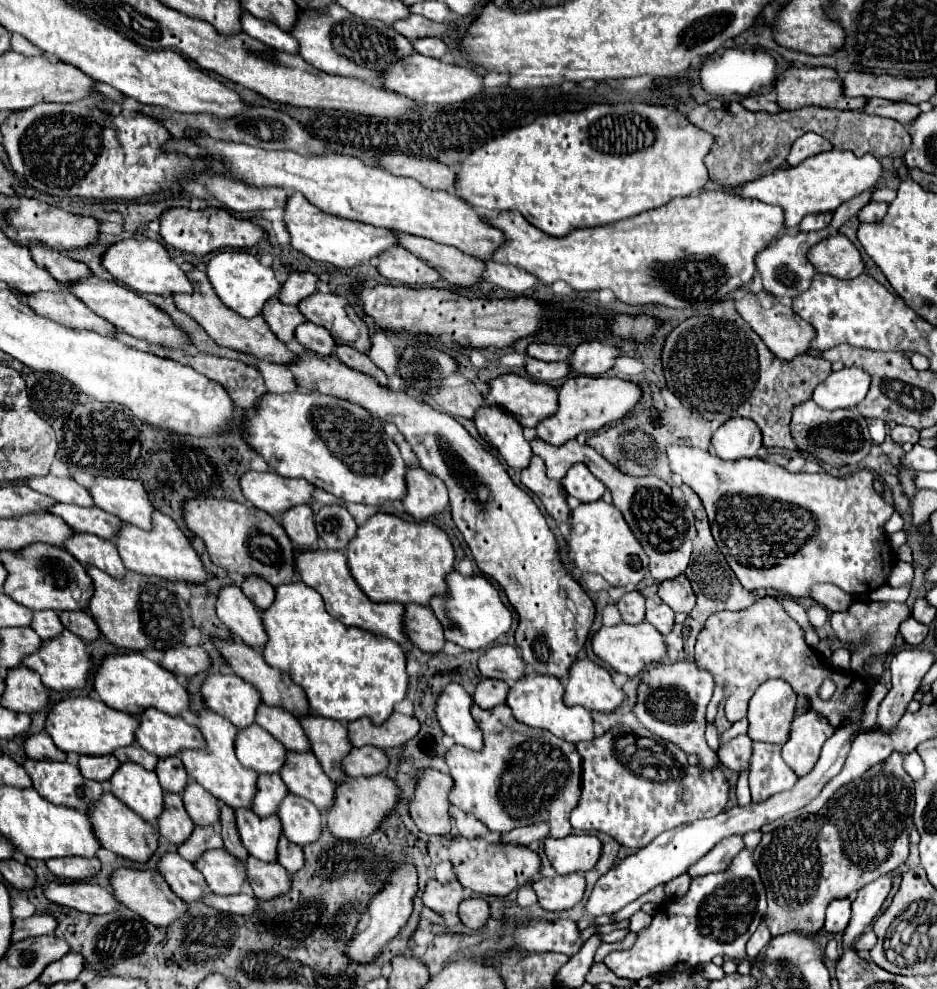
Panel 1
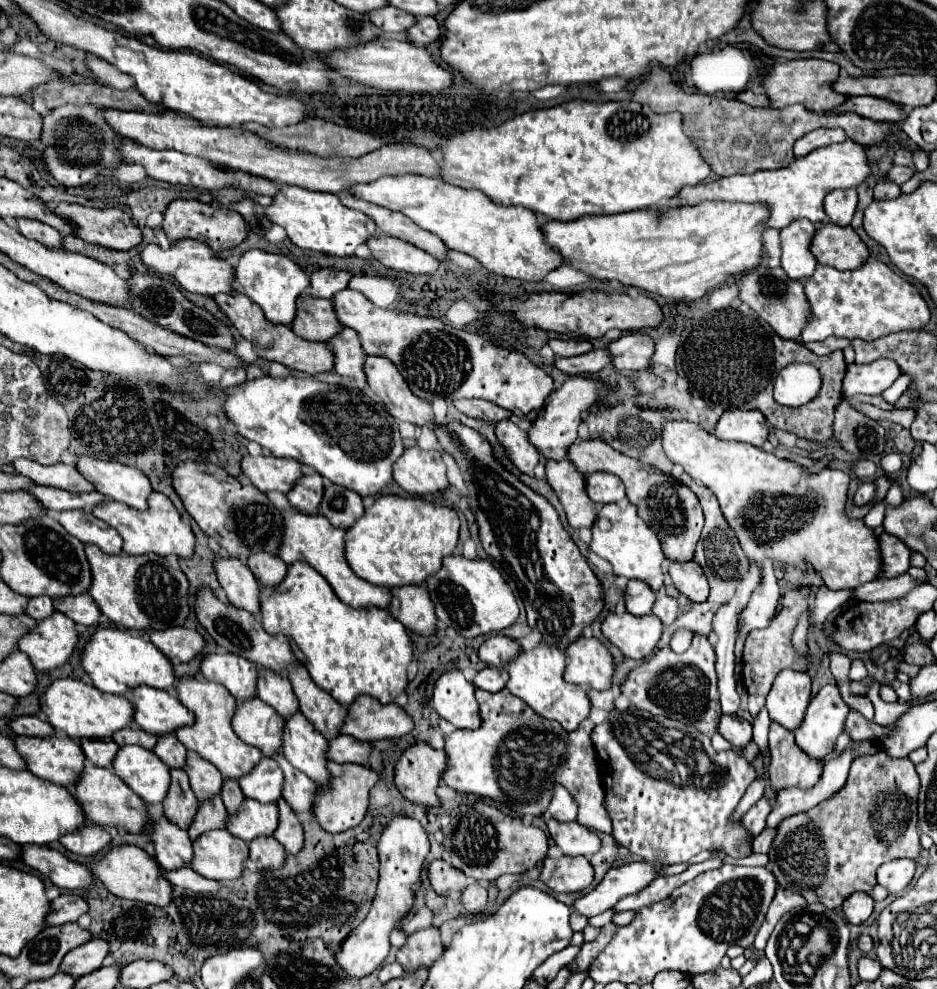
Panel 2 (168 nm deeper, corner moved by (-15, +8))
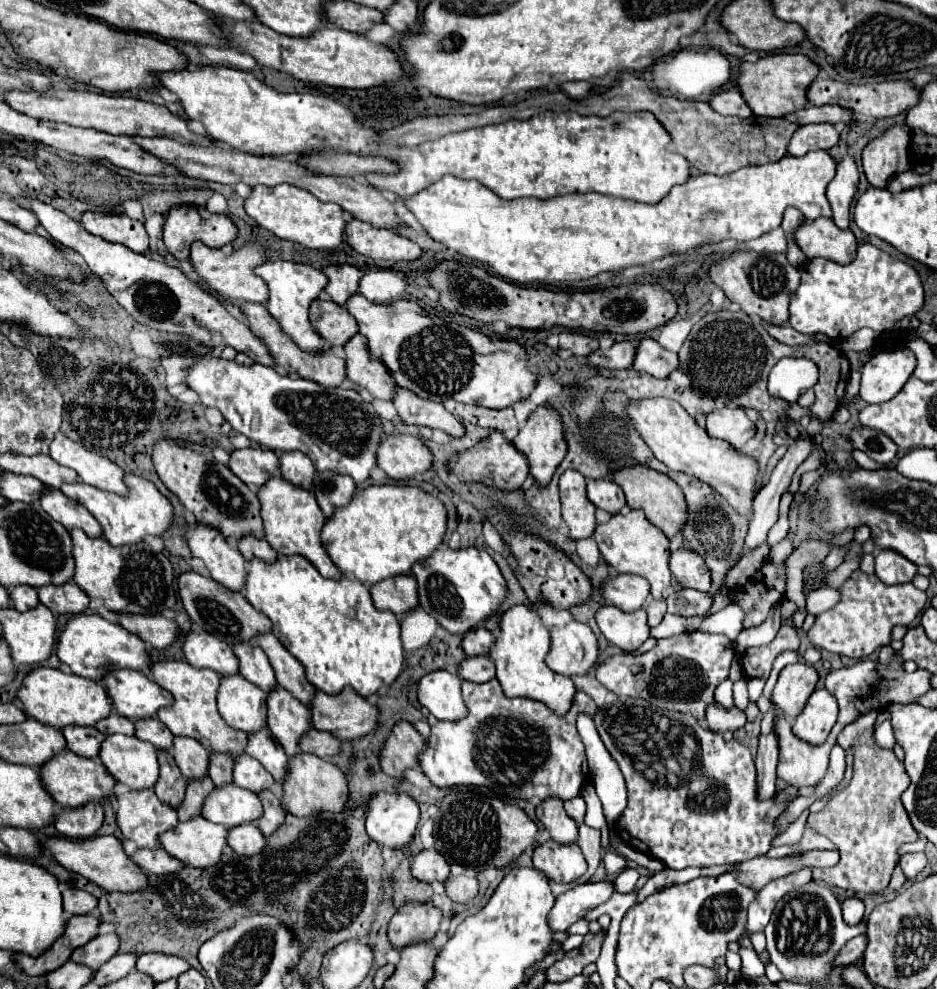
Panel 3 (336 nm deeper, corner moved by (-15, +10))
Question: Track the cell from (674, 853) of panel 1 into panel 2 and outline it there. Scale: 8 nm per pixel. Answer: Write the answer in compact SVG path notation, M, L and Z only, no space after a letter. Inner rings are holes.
M635 861L635 863L627 863L623 867L609 869L607 875L603 877L603 881L593 891L589 891L581 899L577 899L573 905L579 913L583 913L587 917L603 913L603 911L615 907L623 897L635 895L635 893L643 891L647 885L651 885L651 881L661 877L663 867L665 867L663 863Z

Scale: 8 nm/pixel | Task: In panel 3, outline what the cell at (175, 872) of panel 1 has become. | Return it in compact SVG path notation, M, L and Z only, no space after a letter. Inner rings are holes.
M153 789L127 791L117 795L117 827L123 837L135 841L137 847L157 849L157 835L173 829L177 821L175 809L159 801Z

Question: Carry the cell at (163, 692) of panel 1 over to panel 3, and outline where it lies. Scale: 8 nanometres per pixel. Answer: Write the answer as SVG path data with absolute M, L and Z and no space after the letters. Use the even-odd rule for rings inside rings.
M79 613L67 621L57 639L57 657L61 663L69 665L75 675L95 681L103 679L105 669L125 667L139 671L141 667L149 667L151 663L145 651L145 643L139 637L127 633L127 629L123 629L121 625L109 623L95 613Z

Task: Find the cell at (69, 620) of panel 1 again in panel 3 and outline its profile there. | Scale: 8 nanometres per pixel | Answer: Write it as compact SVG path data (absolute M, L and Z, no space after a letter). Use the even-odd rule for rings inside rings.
M73 581L67 585L43 585L37 589L39 601L47 605L53 613L83 613L89 605L87 593L79 589Z

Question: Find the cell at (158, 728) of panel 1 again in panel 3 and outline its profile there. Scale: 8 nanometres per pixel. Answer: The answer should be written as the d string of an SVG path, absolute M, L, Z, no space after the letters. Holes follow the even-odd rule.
M111 669L101 679L107 695L111 695L113 711L127 719L153 717L161 707L171 703L171 693L155 681L133 669Z

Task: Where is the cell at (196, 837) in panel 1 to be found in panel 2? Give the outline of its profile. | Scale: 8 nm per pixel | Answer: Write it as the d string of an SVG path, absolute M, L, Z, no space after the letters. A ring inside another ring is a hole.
M215 797L207 803L199 805L199 811L195 815L195 823L189 827L189 835L195 841L199 835L211 831L211 829L227 829L227 809L223 807L221 797Z

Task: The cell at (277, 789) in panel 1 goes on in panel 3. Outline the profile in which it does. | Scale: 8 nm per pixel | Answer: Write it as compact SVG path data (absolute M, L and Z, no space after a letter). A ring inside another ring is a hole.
M239 755L233 765L233 783L253 793L259 793L261 789L269 789L275 781L263 769L263 765L259 765L259 761L249 755Z

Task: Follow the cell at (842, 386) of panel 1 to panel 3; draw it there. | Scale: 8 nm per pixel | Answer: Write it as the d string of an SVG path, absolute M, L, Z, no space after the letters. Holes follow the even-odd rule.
M907 347L879 351L861 369L863 377L859 397L867 403L885 403L893 399L913 375L915 367L917 359Z

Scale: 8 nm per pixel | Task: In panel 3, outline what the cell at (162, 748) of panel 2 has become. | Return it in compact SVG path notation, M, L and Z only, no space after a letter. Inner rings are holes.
M147 717L147 721L135 721L135 737L153 743L157 749L167 749L173 743L173 733L157 717Z

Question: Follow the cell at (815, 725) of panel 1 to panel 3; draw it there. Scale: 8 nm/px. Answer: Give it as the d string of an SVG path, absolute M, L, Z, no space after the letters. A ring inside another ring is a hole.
M815 689L805 709L793 721L793 733L811 743L821 745L837 721L837 699L827 689Z

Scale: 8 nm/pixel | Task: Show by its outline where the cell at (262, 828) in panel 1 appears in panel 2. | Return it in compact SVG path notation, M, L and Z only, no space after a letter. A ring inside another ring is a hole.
M245 799L239 807L239 815L229 817L229 833L251 843L259 835L273 837L275 827L279 825L279 807L275 803L263 805L255 799Z

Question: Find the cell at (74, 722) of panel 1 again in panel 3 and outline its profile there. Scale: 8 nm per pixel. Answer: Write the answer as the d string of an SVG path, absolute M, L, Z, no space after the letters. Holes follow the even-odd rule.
M37 667L29 671L17 691L17 699L23 703L23 711L29 717L57 729L67 725L95 725L111 713L111 699L99 681L83 679L73 673L67 675L53 667Z

